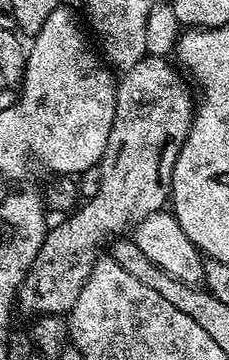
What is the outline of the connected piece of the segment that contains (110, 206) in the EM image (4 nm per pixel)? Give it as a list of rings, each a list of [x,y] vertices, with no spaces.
[[[147,54],[143,60],[136,62],[136,66],[121,73],[116,84],[116,114],[112,118],[108,146],[97,165],[100,170],[100,190],[96,190],[96,194],[85,201],[86,205],[83,203],[73,214],[59,219],[62,221],[47,231],[40,246],[40,254],[36,254],[24,282],[18,288],[17,307],[22,307],[28,315],[34,316],[30,318],[68,314],[72,306],[76,306],[76,298],[80,298],[80,290],[84,290],[84,282],[94,269],[94,263],[100,259],[101,252],[98,251],[102,243],[104,248],[108,238],[129,233],[144,218],[167,207],[172,170],[182,144],[188,138],[196,111],[196,100],[190,97],[185,83],[187,81],[183,73],[165,56]]]

